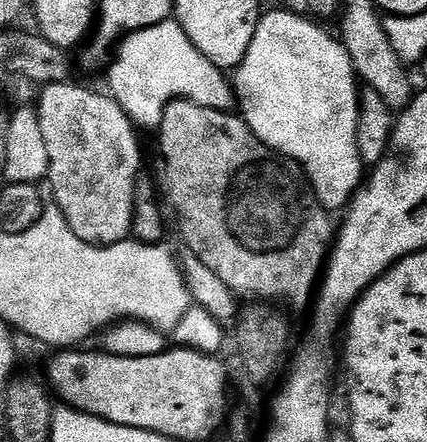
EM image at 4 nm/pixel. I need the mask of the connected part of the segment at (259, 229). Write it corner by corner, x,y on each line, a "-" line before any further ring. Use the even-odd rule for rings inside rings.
172,99
172,101
166,105
165,112
163,113
163,121
159,128
159,134
161,134
161,155
165,158
165,187
169,190
169,203
173,206
174,213
177,214
177,227
181,230
181,239
185,242
184,246
187,250
195,257
199,257
199,261
203,261
203,265
207,265
207,269
211,269
211,273
215,273
215,277
219,277
219,281
223,281
223,285
227,285
233,291
233,294
240,297
242,300
277,301
273,299
282,299
283,302
290,303
293,307
306,306
305,308
308,308
311,300
314,298
315,288
318,286
319,280
323,274
323,268
329,258
329,253
335,238
335,223
333,227
332,221
329,220
332,219
330,212
326,211
325,206
317,199
317,194
313,192
313,186
309,184
309,180
305,178
305,170
303,170
294,159
289,158
288,155
281,155
278,151
271,150
263,141
259,141
259,137
255,137
255,133
240,114
220,111
219,109
204,108
203,105
197,105
187,99

